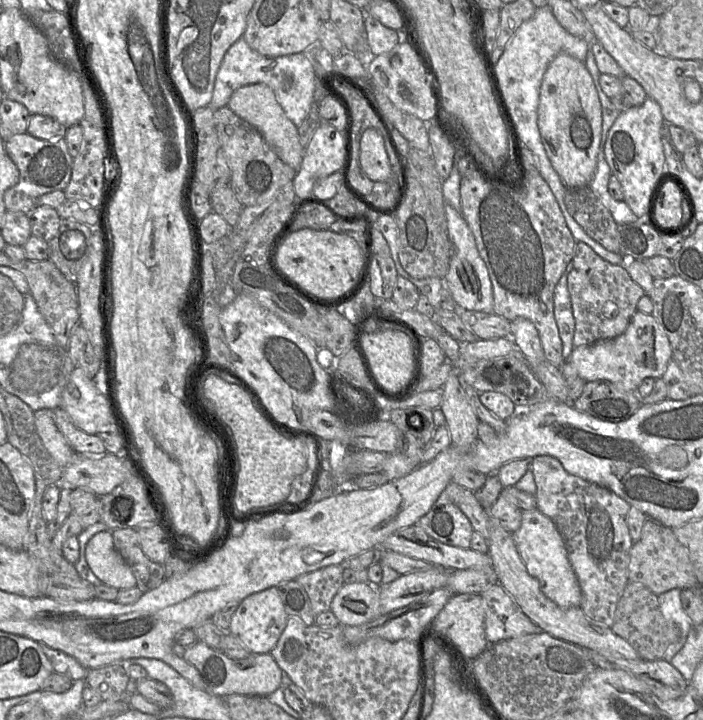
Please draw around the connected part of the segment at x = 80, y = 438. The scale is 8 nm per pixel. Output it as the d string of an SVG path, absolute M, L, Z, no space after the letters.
M62 407L53 410L53 416L59 430L77 454L102 455L106 453L104 443L99 435L87 434L77 428Z

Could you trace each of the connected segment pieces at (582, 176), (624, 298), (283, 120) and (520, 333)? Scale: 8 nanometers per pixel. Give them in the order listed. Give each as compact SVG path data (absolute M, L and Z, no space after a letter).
M559 53L540 87L538 126L547 156L569 188L590 186L601 141L603 111L594 79L584 61Z
M579 241L567 272L567 289L575 318L573 347L612 339L624 333L638 311L639 300L646 295L643 288L631 278L627 268L606 261L589 245Z
M263 83L243 86L234 92L227 107L256 129L284 163L295 170L300 167L305 147L300 142L298 128L288 119L270 87Z
M518 318L511 321L511 339L529 362L548 361L538 330L529 320Z

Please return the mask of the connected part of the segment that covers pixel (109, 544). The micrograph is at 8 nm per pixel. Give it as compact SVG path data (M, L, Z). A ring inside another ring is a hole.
M113 530L95 534L85 548L86 562L94 575L117 590L136 586L136 578L113 543Z

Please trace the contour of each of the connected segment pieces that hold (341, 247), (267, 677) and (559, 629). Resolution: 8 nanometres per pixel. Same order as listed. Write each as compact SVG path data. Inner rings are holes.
M297 229L280 246L276 255L280 270L318 298L337 302L357 283L364 263L364 249L351 237L330 230Z
M197 640L186 647L182 658L192 664L205 682L205 692L211 695L227 697L232 694L267 697L283 685L285 673L270 653L251 654L244 659L232 659L222 651L211 648Z
M491 517L487 554L491 558L491 566L496 574L497 582L515 600L522 612L532 620L539 630L549 633L555 638L568 643L597 651L609 651L613 656L621 656L628 660L641 658L638 652L611 628L588 618L580 606L562 608L550 600L541 590L538 580L532 577L520 557L513 534L507 531L500 522Z

